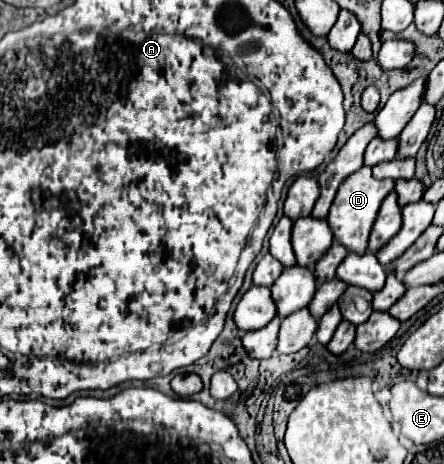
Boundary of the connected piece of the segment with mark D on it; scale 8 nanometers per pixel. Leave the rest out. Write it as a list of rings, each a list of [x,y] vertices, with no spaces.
[[[363,166],[361,170],[357,170],[353,176],[349,176],[349,180],[345,180],[345,184],[341,184],[341,188],[337,190],[337,200],[333,200],[333,208],[327,216],[327,224],[333,232],[333,238],[347,250],[353,254],[365,254],[367,250],[367,238],[371,232],[371,226],[375,222],[375,216],[379,212],[381,200],[393,190],[393,180],[375,180],[371,176],[371,168]]]

